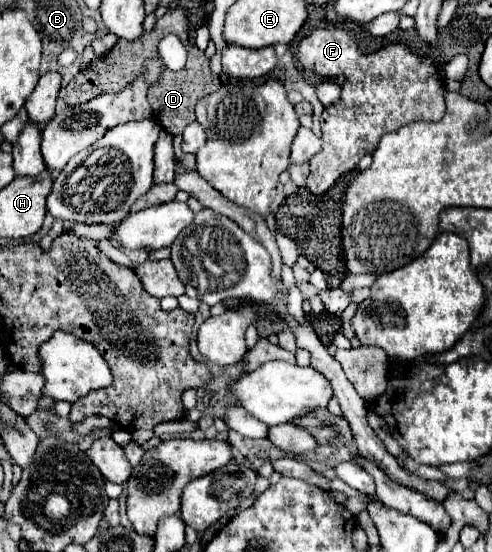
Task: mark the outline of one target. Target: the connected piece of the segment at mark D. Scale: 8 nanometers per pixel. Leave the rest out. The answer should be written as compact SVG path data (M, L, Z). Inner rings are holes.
M188 46L188 64L180 70L180 72L170 72L164 70L162 78L158 84L154 84L148 90L148 102L154 110L154 118L160 122L160 126L170 132L170 134L182 134L184 128L194 122L194 106L200 98L216 92L220 88L220 80L218 76L212 74L210 66L208 66L208 58L206 54L202 54L198 48Z

